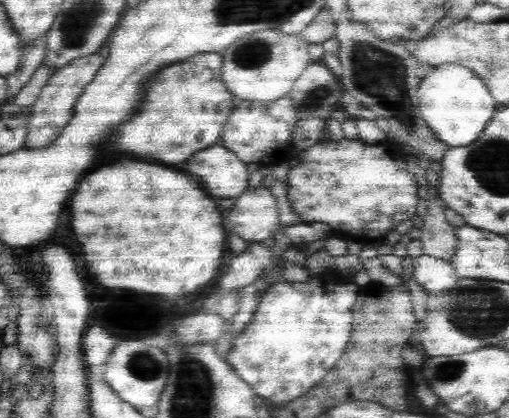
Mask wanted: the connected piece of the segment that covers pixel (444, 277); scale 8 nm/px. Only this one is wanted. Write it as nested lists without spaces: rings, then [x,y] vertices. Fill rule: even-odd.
[[[426,254],[414,259],[405,277],[414,278],[430,295],[454,287],[459,280],[451,261]]]

